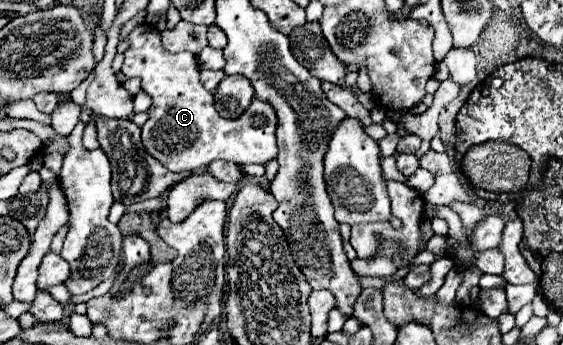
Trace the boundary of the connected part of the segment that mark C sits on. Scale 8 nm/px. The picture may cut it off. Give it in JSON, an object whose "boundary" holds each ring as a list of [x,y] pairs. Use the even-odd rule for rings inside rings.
{"boundary":[[[138,25],[128,35],[128,41],[130,47],[124,51],[122,73],[126,77],[140,77],[142,91],[152,97],[148,121],[142,127],[142,143],[144,149],[168,171],[192,173],[206,167],[214,159],[232,161],[240,167],[250,163],[266,165],[276,159],[276,113],[268,103],[254,99],[242,117],[226,121],[218,115],[210,93],[200,83],[200,65],[196,55],[172,55],[164,51],[160,33],[150,25]]]}

